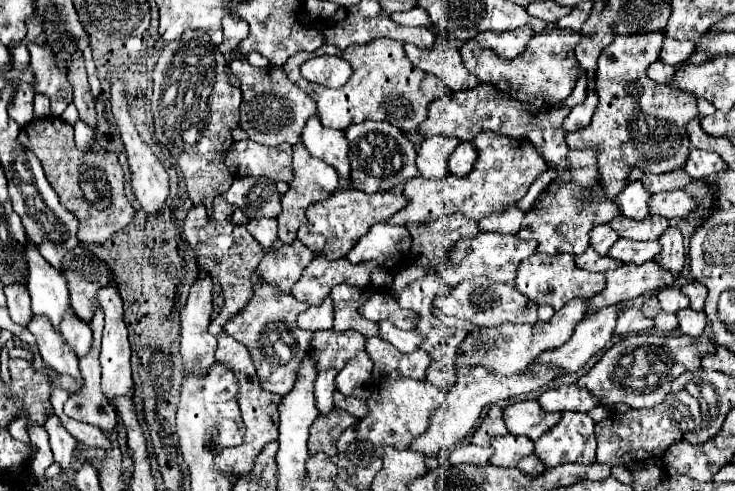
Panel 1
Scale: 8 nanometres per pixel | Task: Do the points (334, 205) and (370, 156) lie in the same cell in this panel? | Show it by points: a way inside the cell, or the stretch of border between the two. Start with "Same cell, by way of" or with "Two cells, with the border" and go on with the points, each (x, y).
Two cells, with the border (351, 188), (364, 191), (364, 193), (369, 194), (384, 191), (402, 191)

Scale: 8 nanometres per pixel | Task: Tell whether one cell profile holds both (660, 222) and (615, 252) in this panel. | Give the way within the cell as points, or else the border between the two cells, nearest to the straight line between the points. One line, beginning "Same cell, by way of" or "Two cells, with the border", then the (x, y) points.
Two cells, with the border (619, 238), (629, 239), (637, 242), (646, 242), (659, 239)

